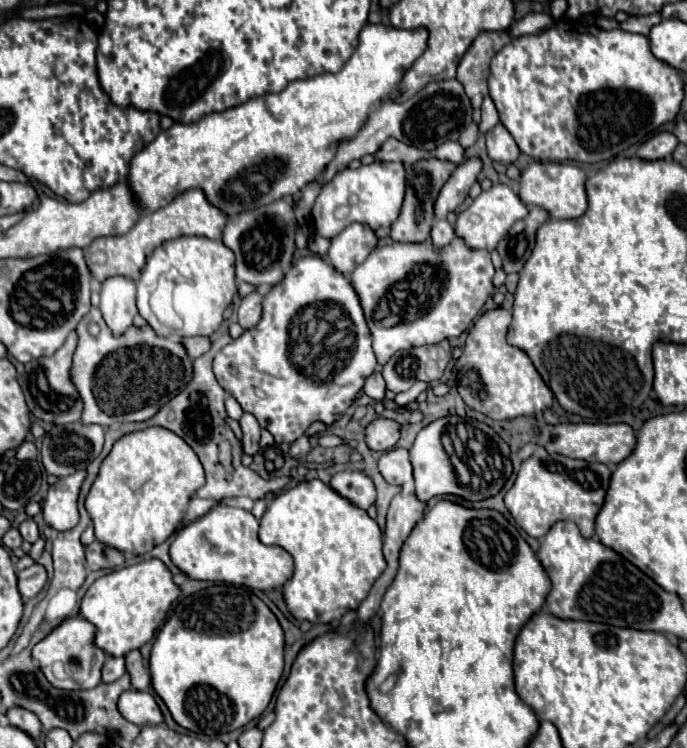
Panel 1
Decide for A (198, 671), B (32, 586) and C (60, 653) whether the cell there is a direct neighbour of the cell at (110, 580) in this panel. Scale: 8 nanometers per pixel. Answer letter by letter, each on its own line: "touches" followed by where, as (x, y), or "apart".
A: touches (166, 619)
B: apart
C: touches (94, 633)

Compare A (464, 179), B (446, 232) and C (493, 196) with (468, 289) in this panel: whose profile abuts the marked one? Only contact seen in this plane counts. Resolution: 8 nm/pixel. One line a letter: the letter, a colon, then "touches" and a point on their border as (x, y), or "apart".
A: apart
B: touches (443, 246)
C: touches (470, 247)

